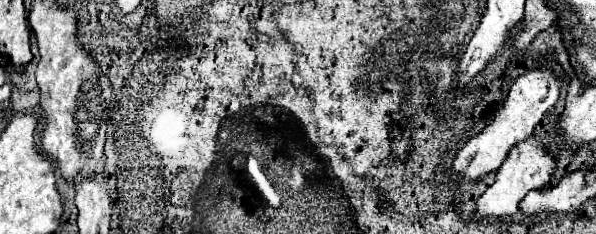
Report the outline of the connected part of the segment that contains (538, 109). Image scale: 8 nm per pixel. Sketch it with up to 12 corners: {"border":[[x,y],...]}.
{"border":[[547,66],[513,82],[487,128],[457,152],[453,172],[477,182],[531,136],[557,102]]}

